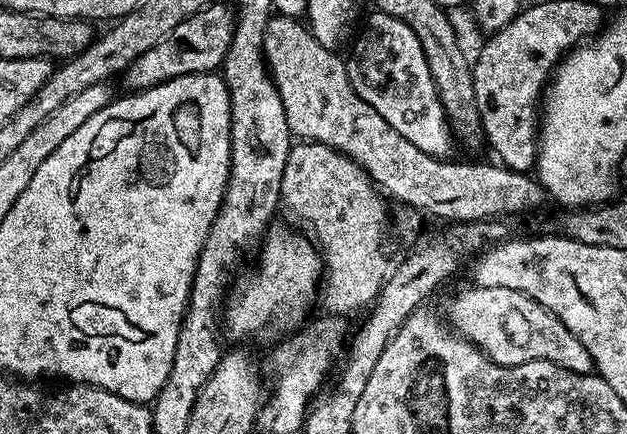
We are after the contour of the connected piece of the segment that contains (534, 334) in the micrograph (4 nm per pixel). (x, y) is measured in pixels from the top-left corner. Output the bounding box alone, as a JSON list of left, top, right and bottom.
[447,285,594,375]

